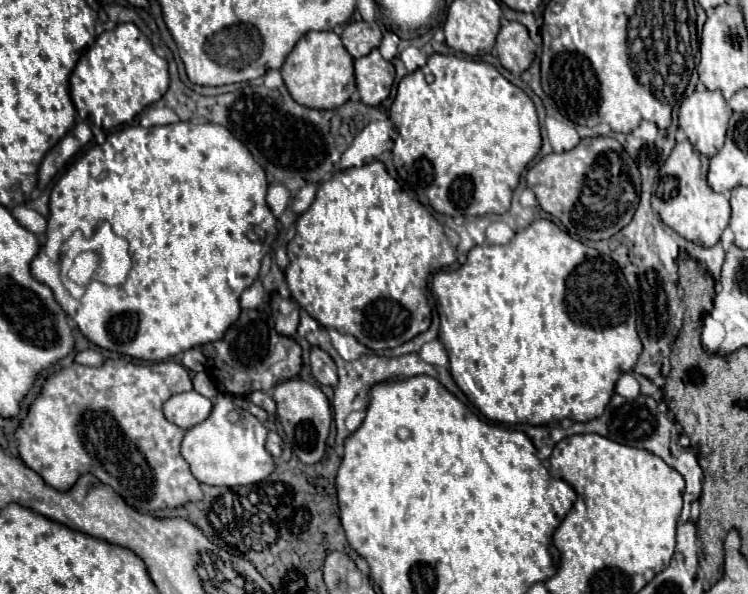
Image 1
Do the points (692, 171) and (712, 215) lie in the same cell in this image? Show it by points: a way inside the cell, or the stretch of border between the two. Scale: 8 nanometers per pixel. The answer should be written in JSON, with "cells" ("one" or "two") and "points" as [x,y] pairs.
{"cells":"one","points":[[698,195]]}

